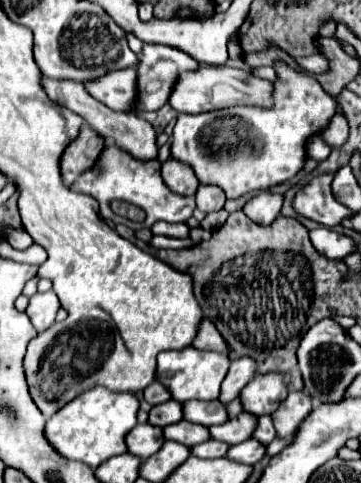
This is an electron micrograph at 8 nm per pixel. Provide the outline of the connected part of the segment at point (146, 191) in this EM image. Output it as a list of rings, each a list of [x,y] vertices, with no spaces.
[[[107,145],[99,159],[97,159],[97,175],[93,181],[85,183],[85,179],[79,179],[73,185],[73,191],[85,191],[87,195],[95,197],[99,201],[99,213],[103,219],[115,223],[115,213],[111,211],[109,203],[113,199],[121,199],[127,203],[133,203],[141,207],[147,213],[147,219],[143,223],[131,223],[131,227],[137,229],[151,229],[155,221],[169,221],[169,223],[185,223],[195,209],[195,197],[183,197],[169,191],[169,187],[161,179],[161,163],[159,161],[139,161],[133,159],[127,151],[121,151],[115,145]]]

